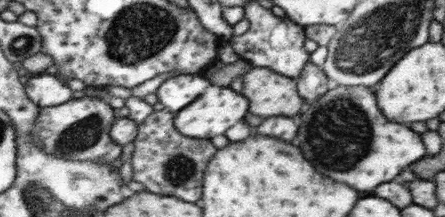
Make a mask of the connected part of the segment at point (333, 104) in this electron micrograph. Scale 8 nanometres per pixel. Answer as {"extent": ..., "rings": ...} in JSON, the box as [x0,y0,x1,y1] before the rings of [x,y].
{"extent":[296,85,424,193],"rings":[[[337,85],[314,103],[308,103],[300,114],[296,135],[298,147],[306,153],[306,157],[310,157],[310,161],[314,161],[314,165],[318,165],[318,173],[326,173],[332,181],[346,181],[346,185],[354,185],[354,189],[370,193],[376,185],[392,181],[406,165],[424,157],[420,135],[400,123],[388,123],[384,117],[372,88]]]}

